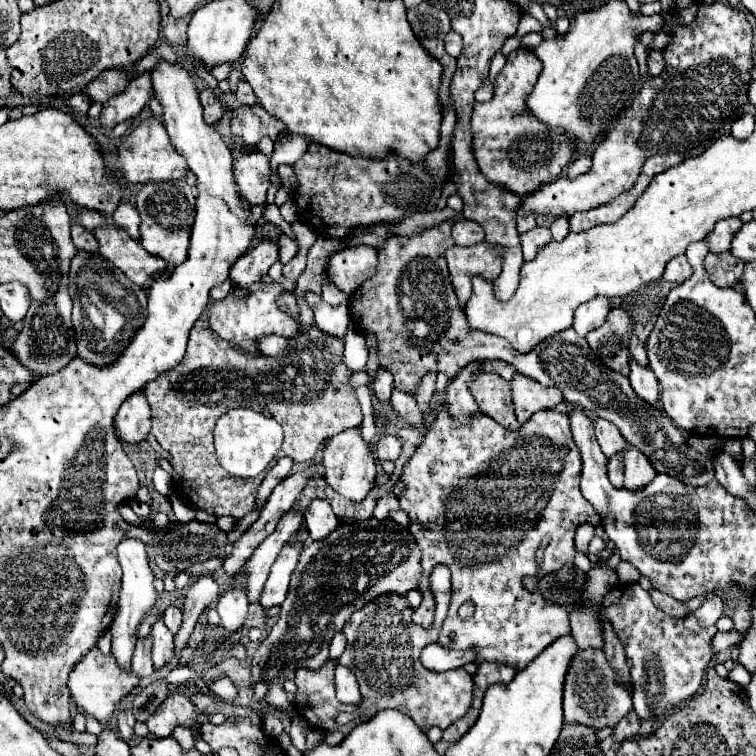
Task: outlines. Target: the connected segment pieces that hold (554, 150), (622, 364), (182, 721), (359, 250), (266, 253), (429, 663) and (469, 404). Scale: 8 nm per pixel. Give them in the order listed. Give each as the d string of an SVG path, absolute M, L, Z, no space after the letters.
M514 50L506 58L502 72L496 76L494 98L484 104L474 104L470 118L470 130L474 134L472 150L480 170L490 178L490 182L504 186L518 196L526 196L538 190L542 184L556 180L574 154L560 130L554 130L552 134L542 122L528 114L524 106L524 100L528 92L532 92L540 70L542 64L530 50Z
M614 308L606 322L592 330L586 340L594 352L602 358L602 362L618 372L628 376L630 374L630 336L634 334L634 326L630 316L626 314L624 308Z
M172 694L146 720L146 726L158 738L170 736L176 726L188 726L192 730L192 734L196 734L198 732L198 716L200 714L202 712L196 710L196 706L188 700L188 696Z
M352 246L332 254L326 272L340 290L352 294L352 290L358 290L364 280L372 278L376 262L378 252L372 250L372 246Z
M260 240L258 246L250 248L236 260L236 264L230 270L230 282L236 286L250 286L252 282L264 278L270 266L280 258L278 250L280 246L276 242Z
M428 644L428 646L424 646L424 650L420 654L422 666L432 672L454 670L454 668L464 666L466 662L472 662L474 658L476 658L476 654L472 654L472 650L456 652L456 650L446 650L440 644Z
M472 362L468 364L446 388L446 404L448 404L448 410L452 414L452 418L456 418L458 422L472 422L474 414L480 412L480 408L476 406L466 382L470 380L470 374L476 372L480 368L480 362Z

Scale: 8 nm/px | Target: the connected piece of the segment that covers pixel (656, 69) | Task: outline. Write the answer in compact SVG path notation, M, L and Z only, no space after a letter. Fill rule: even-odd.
M652 50L652 52L648 54L646 64L648 64L648 74L650 74L650 76L658 76L658 74L664 70L662 52L660 52L660 50Z

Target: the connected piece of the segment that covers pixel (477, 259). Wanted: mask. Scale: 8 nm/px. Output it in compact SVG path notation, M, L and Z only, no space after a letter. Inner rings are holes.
M486 240L476 246L452 246L446 250L446 262L452 284L460 304L466 304L472 292L472 276L480 274L486 280L496 280L502 270L504 248L488 244Z

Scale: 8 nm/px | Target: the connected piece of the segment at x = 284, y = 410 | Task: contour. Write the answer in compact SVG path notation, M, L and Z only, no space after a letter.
M198 320L196 326L190 330L188 338L188 350L178 366L172 370L160 374L160 378L148 382L146 396L150 404L152 417L152 430L150 434L158 440L158 444L172 454L172 466L176 474L182 478L180 484L176 484L176 492L194 504L196 508L212 514L212 516L232 516L232 518L244 518L248 512L256 506L256 480L254 478L236 478L226 474L226 470L218 464L212 444L212 430L226 410L246 406L254 410L268 408L272 417L284 428L284 442L280 448L282 456L290 456L294 462L310 462L318 448L332 438L334 434L340 434L342 430L356 428L362 424L362 410L358 404L358 398L354 390L348 386L348 376L352 374L344 362L342 362L342 350L344 344L338 338L328 338L324 332L312 324L304 334L296 334L290 338L288 348L282 356L270 358L270 356L258 356L248 358L238 348L232 348L228 342L220 340L209 328L207 321Z

